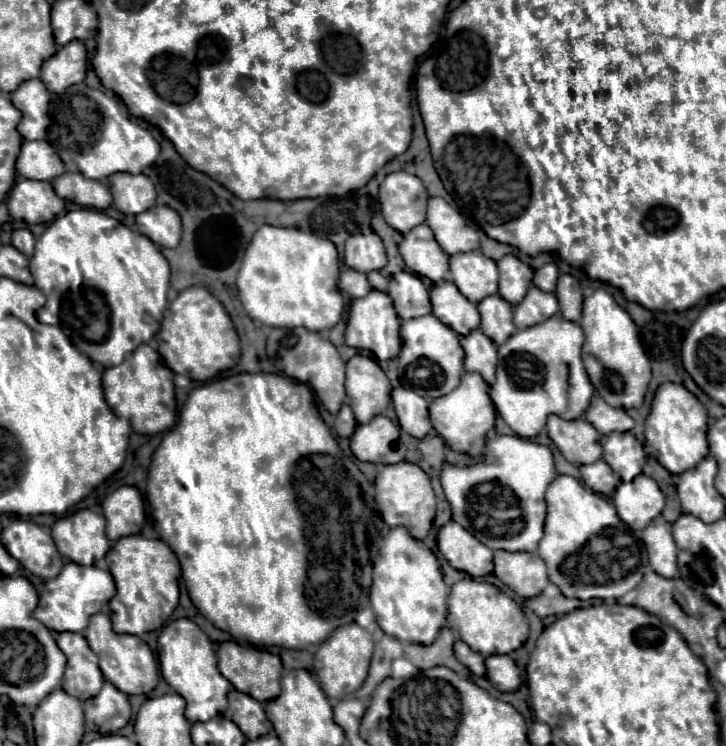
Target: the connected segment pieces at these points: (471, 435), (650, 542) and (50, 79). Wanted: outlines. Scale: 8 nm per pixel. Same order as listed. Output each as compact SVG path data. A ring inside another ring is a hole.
M464 374L460 386L452 390L452 394L446 394L444 398L436 398L436 402L430 402L430 418L434 430L438 432L438 436L446 440L448 446L480 458L480 454L484 454L486 434L494 428L496 418L494 404L488 396L488 384L484 382L484 378L480 378L480 374Z
M660 516L652 520L648 528L644 528L642 540L646 544L648 560L654 572L664 578L674 578L674 574L678 572L678 566L676 566L678 548L672 538L672 526Z
M76 40L68 46L62 46L48 62L42 66L40 80L54 94L64 94L64 90L72 84L80 84L86 78L88 54L84 42Z

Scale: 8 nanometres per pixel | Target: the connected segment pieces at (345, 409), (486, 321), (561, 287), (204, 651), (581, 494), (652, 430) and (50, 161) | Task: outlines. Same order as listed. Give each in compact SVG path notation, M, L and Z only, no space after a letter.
M344 404L340 408L340 412L336 414L336 420L334 420L334 432L340 436L340 438L350 438L356 430L356 418L352 414L352 408L348 404Z
M498 294L484 298L484 302L478 304L478 310L482 316L480 330L484 330L484 334L488 334L488 338L492 338L498 346L516 332L512 322L512 304Z
M562 274L558 278L556 296L560 302L560 312L570 322L578 322L582 314L582 288L572 274Z
M180 618L180 620L164 626L164 630L158 638L158 658L160 658L160 670L162 670L164 680L186 700L186 718L190 722L206 722L206 720L210 720L210 718L214 718L226 710L226 706L228 706L226 696L232 690L232 684L218 672L214 644L192 620Z
M556 476L546 490L548 518L538 554L544 558L548 578L568 598L610 600L632 590L644 576L646 552L630 528L620 522L614 504L586 490L572 476Z
M666 382L656 390L652 410L646 418L644 428L646 452L654 456L668 472L680 474L696 466L704 456L708 456L706 430L708 430L708 412L692 392L672 382Z
M44 140L40 142L24 142L22 152L16 160L16 170L24 178L36 178L36 180L52 180L60 174L64 174L64 162L60 162L60 156L52 146Z

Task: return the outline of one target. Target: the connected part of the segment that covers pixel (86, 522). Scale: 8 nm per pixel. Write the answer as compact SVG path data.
M78 510L54 522L52 540L64 558L80 566L92 566L110 548L104 528L104 516L92 510Z

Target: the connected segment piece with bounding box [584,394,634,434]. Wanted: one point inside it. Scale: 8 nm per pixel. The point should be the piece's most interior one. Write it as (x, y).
(607, 419)

